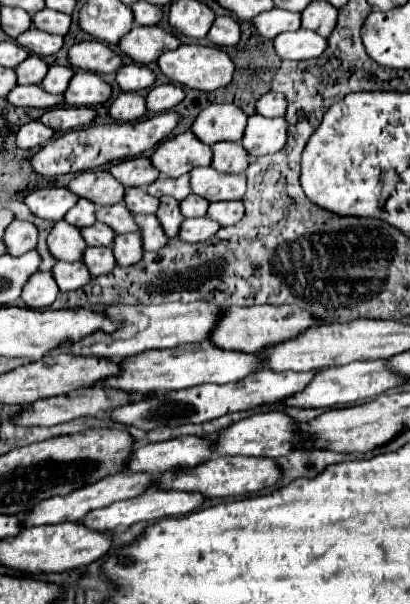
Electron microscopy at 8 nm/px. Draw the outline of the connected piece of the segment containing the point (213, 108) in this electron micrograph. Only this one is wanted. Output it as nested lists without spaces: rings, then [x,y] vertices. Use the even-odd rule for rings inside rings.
[[[210,105],[192,123],[192,131],[206,145],[220,141],[240,141],[246,129],[246,113],[236,105]]]

